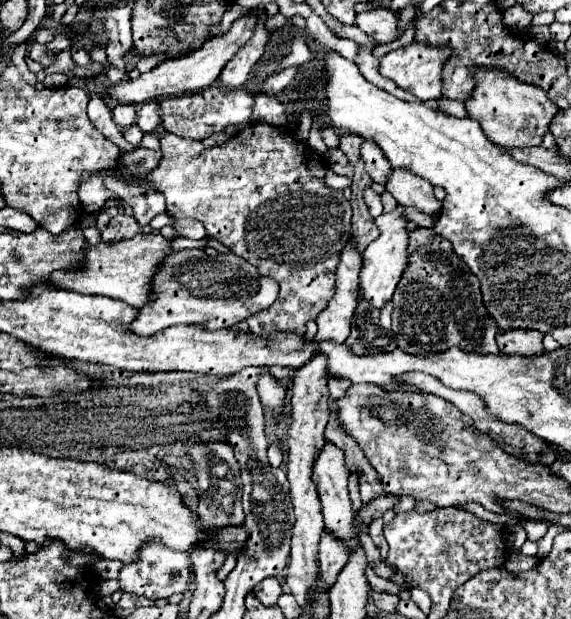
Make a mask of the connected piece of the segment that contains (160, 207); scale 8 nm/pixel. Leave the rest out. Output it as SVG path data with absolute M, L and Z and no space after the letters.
M134 148L134 150L122 150L120 152L120 160L118 160L118 166L116 170L108 170L108 172L100 172L98 176L104 180L104 186L118 194L122 202L126 202L128 206L134 208L134 218L138 220L140 226L146 226L154 216L158 214L164 214L166 212L166 202L164 202L164 196L160 192L156 192L150 182L146 180L148 172L154 170L158 164L160 164L160 158L162 158L162 152L160 150L150 150L150 148Z

